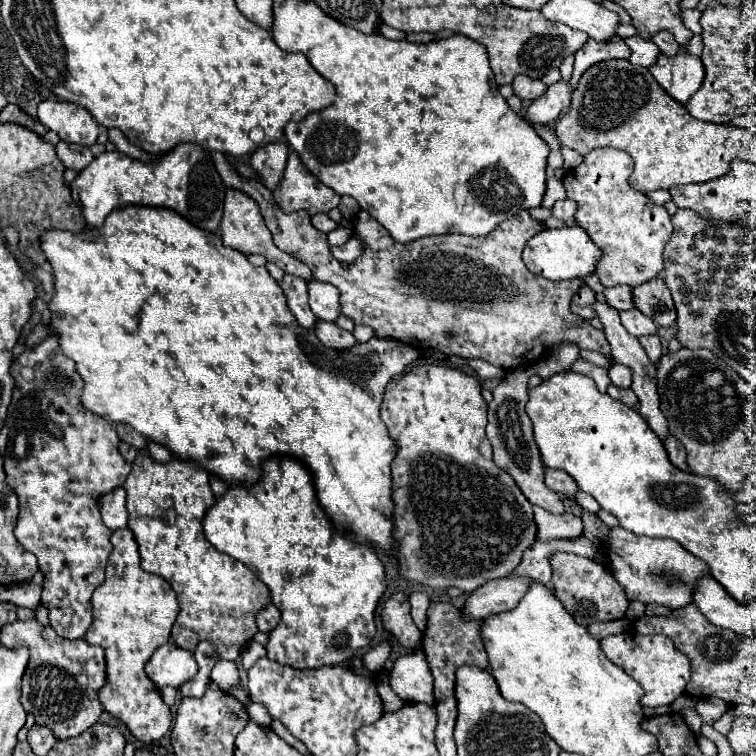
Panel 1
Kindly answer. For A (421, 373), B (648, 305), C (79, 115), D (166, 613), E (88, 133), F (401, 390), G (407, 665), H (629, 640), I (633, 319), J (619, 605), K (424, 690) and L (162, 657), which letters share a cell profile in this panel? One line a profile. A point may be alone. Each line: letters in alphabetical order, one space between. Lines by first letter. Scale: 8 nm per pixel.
A F
B
C E
D
G K
H
I
J
L

